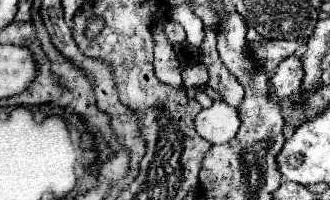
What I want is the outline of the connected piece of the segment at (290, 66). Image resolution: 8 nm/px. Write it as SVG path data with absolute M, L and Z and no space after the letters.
M292 55L288 59L284 59L272 73L270 79L270 91L286 97L286 95L294 95L300 91L300 81L302 81L304 73L302 73L302 59L298 55Z

